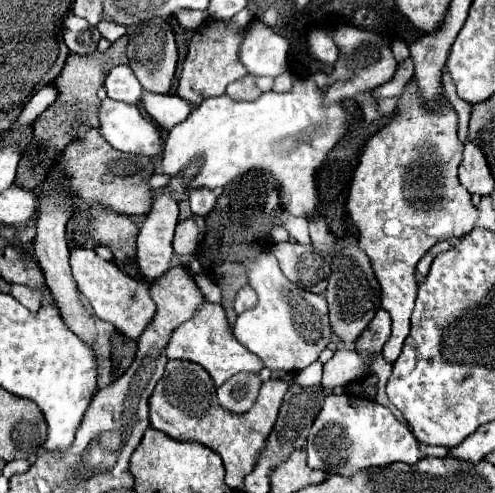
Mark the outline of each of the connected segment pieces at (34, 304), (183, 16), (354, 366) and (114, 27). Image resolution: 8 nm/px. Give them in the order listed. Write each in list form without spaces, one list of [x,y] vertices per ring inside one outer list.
[[[12,284],[10,286],[10,294],[20,300],[30,312],[38,312],[40,310],[40,296],[38,296],[38,290],[32,290],[32,288],[26,288],[26,286],[20,286],[20,284]]]
[[[180,10],[180,12],[176,12],[176,18],[184,28],[196,30],[208,18],[208,14],[206,12],[198,12],[198,10]]]
[[[338,350],[336,356],[324,364],[324,388],[344,386],[346,382],[356,382],[364,378],[364,358],[354,350]]]
[[[106,20],[98,24],[98,30],[110,42],[116,42],[118,38],[122,38],[126,34],[126,26],[120,26],[120,24],[114,24],[114,22],[106,22]]]

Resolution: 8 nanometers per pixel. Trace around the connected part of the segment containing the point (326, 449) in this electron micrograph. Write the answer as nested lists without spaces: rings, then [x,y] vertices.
[[[328,394],[308,436],[308,464],[326,474],[350,476],[362,468],[386,466],[392,462],[414,464],[420,458],[420,442],[406,424],[398,422],[386,406],[354,394]]]

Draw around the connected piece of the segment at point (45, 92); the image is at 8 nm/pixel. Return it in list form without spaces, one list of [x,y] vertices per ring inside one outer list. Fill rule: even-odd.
[[[48,84],[48,86],[44,86],[42,90],[38,90],[38,92],[32,96],[30,104],[26,104],[26,108],[22,110],[22,116],[18,118],[18,124],[36,120],[36,118],[56,100],[56,96],[58,96],[58,88],[56,88],[54,84]]]

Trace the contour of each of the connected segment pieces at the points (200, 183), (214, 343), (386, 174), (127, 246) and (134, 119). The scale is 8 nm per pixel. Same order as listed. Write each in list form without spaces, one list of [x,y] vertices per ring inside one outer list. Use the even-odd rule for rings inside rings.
[[[296,80],[290,92],[278,94],[278,92],[264,92],[254,102],[236,102],[230,100],[226,94],[218,98],[204,100],[200,106],[192,110],[192,114],[176,124],[166,138],[164,144],[164,156],[160,162],[162,174],[170,176],[168,188],[172,192],[186,192],[192,188],[224,188],[228,182],[232,182],[236,176],[242,176],[246,172],[256,170],[268,170],[276,182],[288,192],[288,212],[292,216],[302,216],[310,224],[310,238],[312,246],[320,250],[328,250],[334,246],[336,238],[330,234],[326,218],[316,214],[316,208],[320,204],[318,198],[318,186],[316,186],[316,174],[324,166],[326,156],[334,150],[334,146],[346,136],[348,128],[352,124],[354,114],[344,108],[342,102],[324,106],[324,92],[314,84],[314,80]]]
[[[208,300],[196,310],[196,314],[188,322],[178,326],[178,330],[172,334],[172,338],[166,346],[166,354],[168,354],[168,358],[174,358],[174,360],[186,358],[190,362],[198,362],[202,368],[206,368],[210,372],[216,386],[222,386],[226,380],[230,380],[238,372],[260,372],[264,368],[262,360],[256,354],[248,352],[234,338],[224,308],[220,304],[212,304]]]
[[[414,80],[398,98],[398,114],[366,142],[366,148],[360,154],[360,164],[354,172],[346,204],[346,210],[360,232],[360,248],[370,256],[374,274],[378,276],[378,282],[382,286],[382,308],[392,316],[392,336],[382,350],[388,362],[396,362],[402,352],[404,340],[410,334],[410,314],[418,292],[414,276],[416,264],[436,242],[466,236],[474,228],[478,218],[478,210],[472,204],[470,194],[458,180],[458,166],[462,162],[464,144],[456,136],[456,112],[450,104],[446,104],[446,112],[442,112],[442,116],[430,116],[428,112],[422,112],[418,104],[410,104],[410,92],[414,92]]]
[[[94,208],[94,212],[78,212],[66,226],[68,248],[108,246],[118,262],[136,262],[136,236],[138,226],[130,216],[114,216],[114,212],[102,212],[102,208]]]
[[[102,100],[100,132],[120,152],[132,152],[153,157],[162,148],[159,128],[142,118],[138,106],[128,106],[116,100]]]

